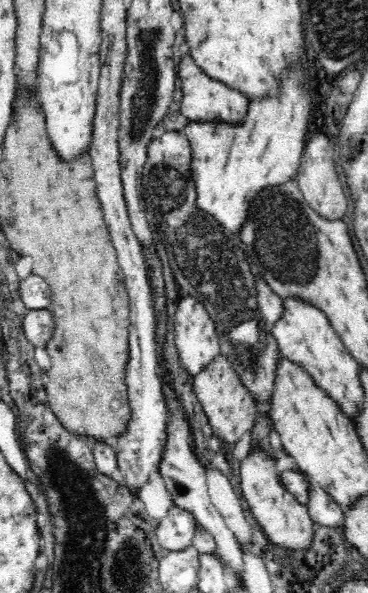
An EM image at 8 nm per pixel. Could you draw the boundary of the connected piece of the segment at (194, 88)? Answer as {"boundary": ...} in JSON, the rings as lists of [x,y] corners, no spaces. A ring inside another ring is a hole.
{"boundary":[[[191,55],[180,60],[176,67],[178,82],[182,89],[182,97],[177,101],[180,112],[190,121],[224,121],[239,123],[247,115],[248,99],[236,89],[227,87],[220,81],[205,75],[203,70],[194,62]]]}

